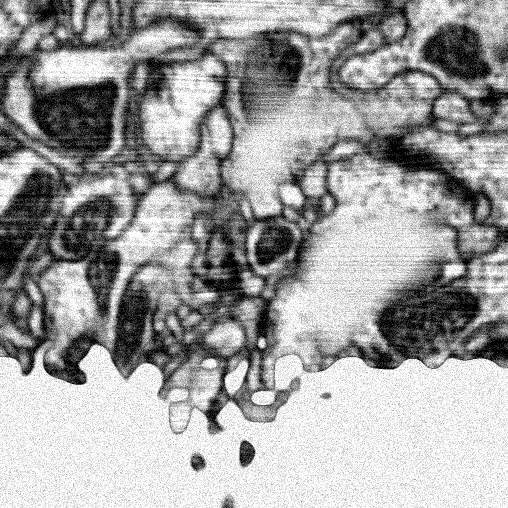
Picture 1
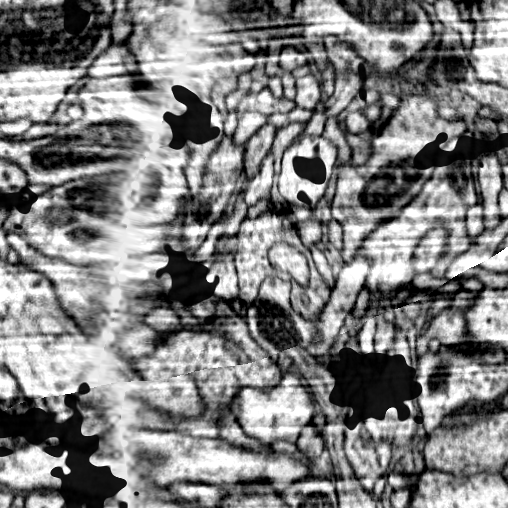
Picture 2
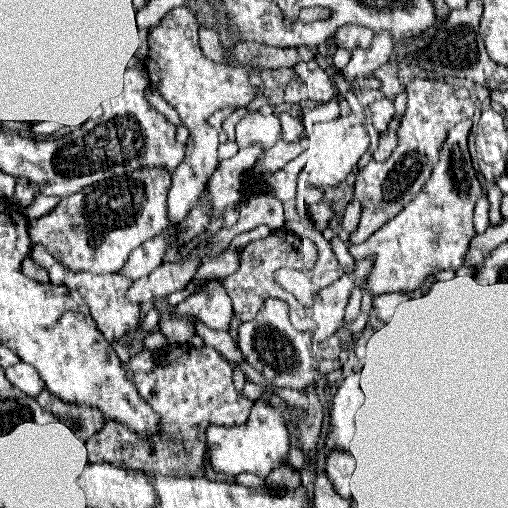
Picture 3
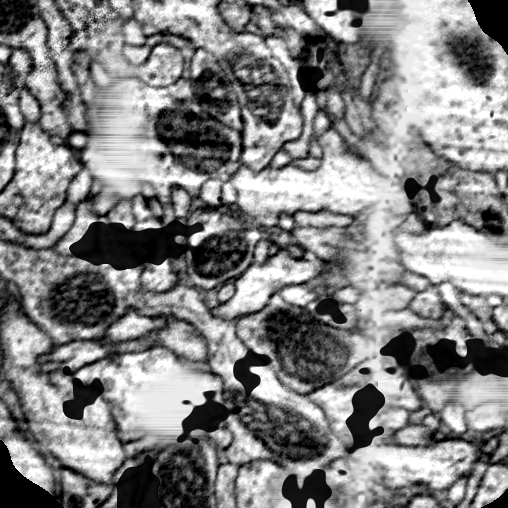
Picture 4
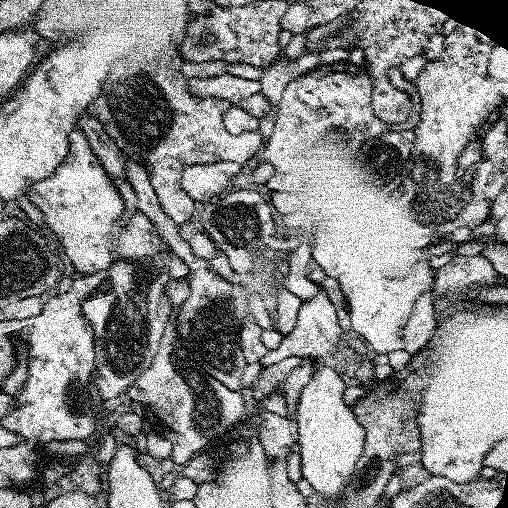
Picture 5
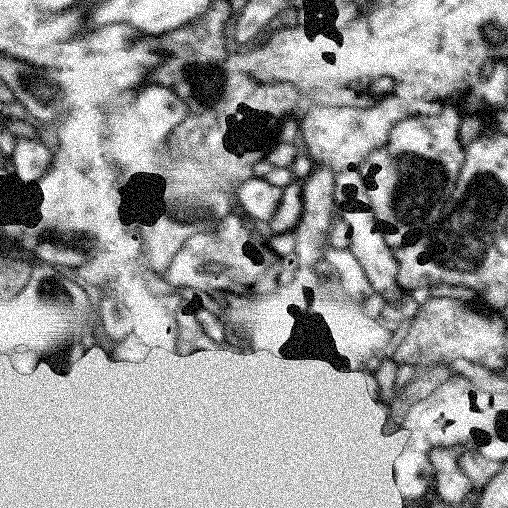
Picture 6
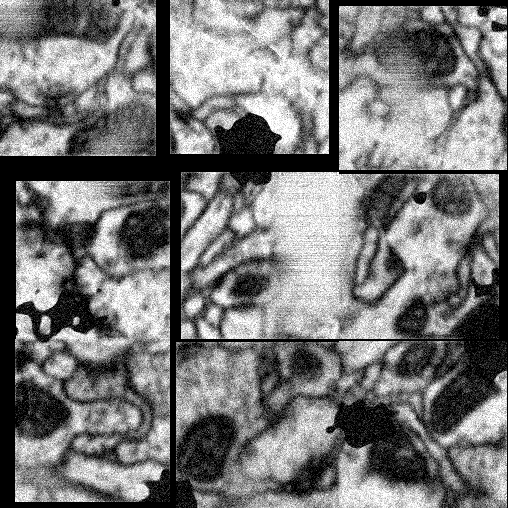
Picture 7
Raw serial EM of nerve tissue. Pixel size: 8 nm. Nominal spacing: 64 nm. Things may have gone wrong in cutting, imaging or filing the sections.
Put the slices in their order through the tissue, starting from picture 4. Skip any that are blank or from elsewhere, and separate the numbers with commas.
4, 5, 1, 7, 6, 3, 2

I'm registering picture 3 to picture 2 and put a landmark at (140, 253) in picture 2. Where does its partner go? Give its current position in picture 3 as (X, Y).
(137, 276)

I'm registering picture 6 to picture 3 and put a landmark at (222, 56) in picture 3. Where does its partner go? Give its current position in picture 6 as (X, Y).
(446, 368)

